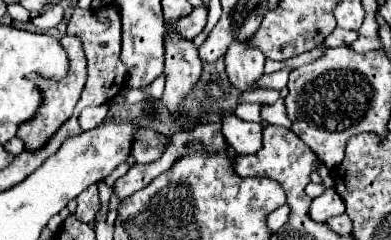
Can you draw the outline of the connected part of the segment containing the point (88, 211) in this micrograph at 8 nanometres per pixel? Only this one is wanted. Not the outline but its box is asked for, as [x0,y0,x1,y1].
[75,184,101,222]

